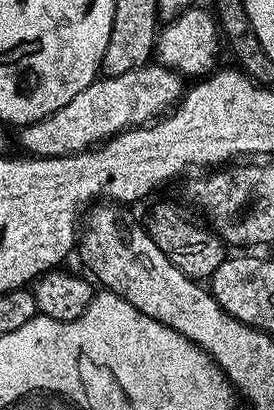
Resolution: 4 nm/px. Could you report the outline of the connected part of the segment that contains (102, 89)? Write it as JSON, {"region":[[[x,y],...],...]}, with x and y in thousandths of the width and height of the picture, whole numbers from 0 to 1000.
{"region":[[[588,159],[493,163],[474,168],[474,178],[354,190],[347,202],[299,217],[299,227],[285,227],[285,237],[270,237],[270,246],[226,256],[226,266],[182,276],[161,290],[106,300],[95,310],[69,312],[73,349],[102,366],[91,371],[106,380],[150,388],[208,388],[215,378],[281,378],[292,368],[325,366],[405,339],[442,320],[529,307],[588,288],[602,276],[624,273],[661,249],[679,220],[679,202],[668,200],[675,195],[661,178]]]}

